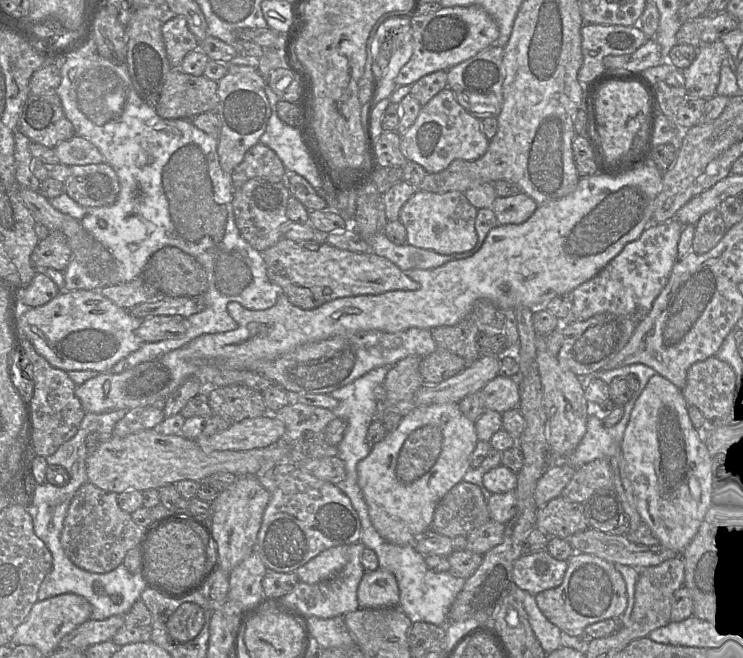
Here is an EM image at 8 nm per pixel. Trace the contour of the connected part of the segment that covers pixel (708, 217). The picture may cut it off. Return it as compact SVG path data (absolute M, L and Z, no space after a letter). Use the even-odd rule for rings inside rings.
M719 208L705 213L695 224L692 251L705 254L713 249L727 232Z

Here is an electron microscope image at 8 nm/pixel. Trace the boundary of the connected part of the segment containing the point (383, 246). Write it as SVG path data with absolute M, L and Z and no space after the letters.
M379 233L369 240L369 246L373 253L387 258L402 271L431 269L452 261L452 255L441 255L409 244L396 245L384 233Z

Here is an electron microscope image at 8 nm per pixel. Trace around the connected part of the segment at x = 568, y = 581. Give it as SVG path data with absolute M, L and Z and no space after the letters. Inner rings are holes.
M575 552L568 560L561 585L535 596L543 615L569 637L583 637L588 625L620 619L627 607L626 584L614 564L597 556Z

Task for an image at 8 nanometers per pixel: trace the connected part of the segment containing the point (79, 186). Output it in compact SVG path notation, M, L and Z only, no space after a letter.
M105 162L70 166L70 174L63 184L65 193L84 207L110 206L120 192L118 176Z

